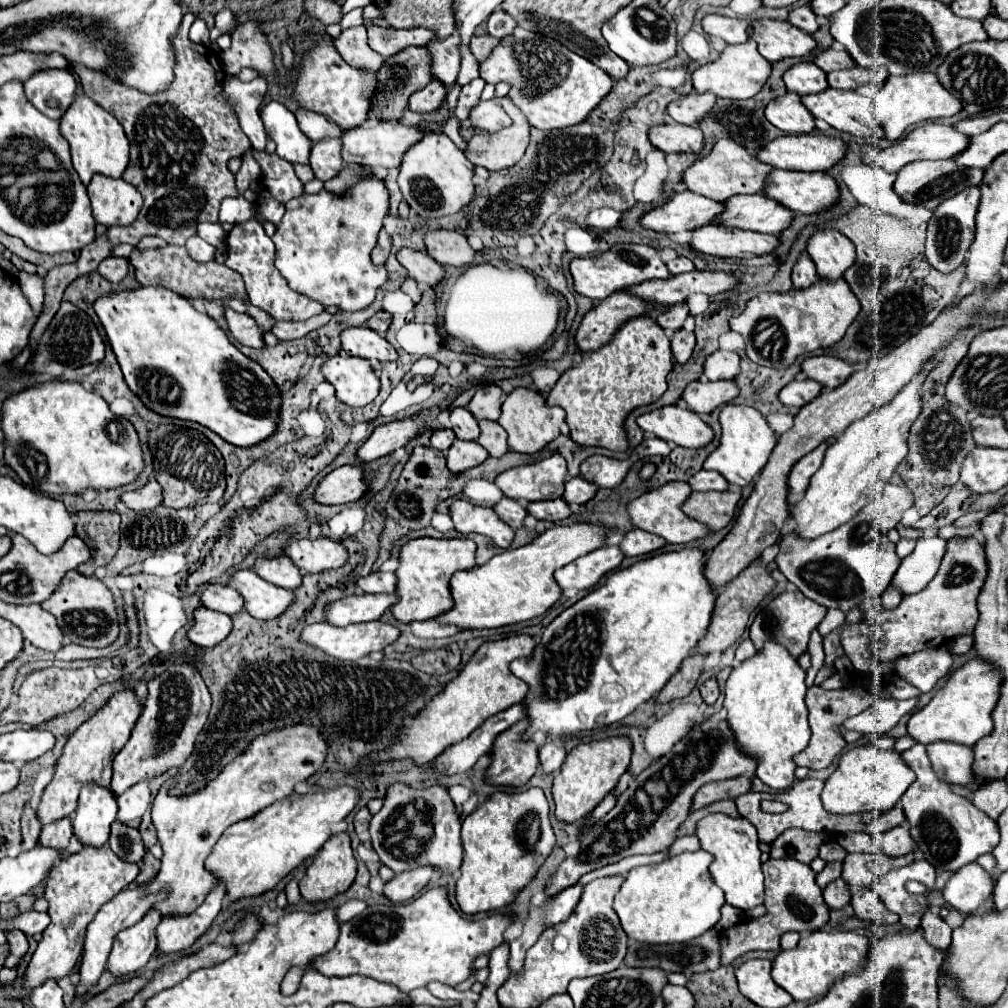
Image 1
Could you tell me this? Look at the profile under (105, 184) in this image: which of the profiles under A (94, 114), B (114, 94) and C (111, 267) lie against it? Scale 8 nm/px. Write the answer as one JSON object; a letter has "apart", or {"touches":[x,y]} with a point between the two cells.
{"A":{"touches":[103,174]},"B":{"touches":[139,209]},"C":"apart"}

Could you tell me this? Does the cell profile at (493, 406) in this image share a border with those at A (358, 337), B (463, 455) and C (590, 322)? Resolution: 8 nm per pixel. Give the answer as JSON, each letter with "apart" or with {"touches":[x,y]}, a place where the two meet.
{"A":"apart","B":"apart","C":"apart"}

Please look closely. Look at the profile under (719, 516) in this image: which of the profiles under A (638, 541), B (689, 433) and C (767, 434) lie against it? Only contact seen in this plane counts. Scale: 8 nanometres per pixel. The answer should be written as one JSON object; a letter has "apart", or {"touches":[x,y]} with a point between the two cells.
{"A":"apart","B":"apart","C":{"touches":[717,491]}}

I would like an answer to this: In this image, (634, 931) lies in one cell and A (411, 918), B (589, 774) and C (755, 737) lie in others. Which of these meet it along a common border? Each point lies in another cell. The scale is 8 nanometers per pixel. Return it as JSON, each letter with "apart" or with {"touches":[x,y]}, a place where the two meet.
{"A":"apart","B":"apart","C":"apart"}

